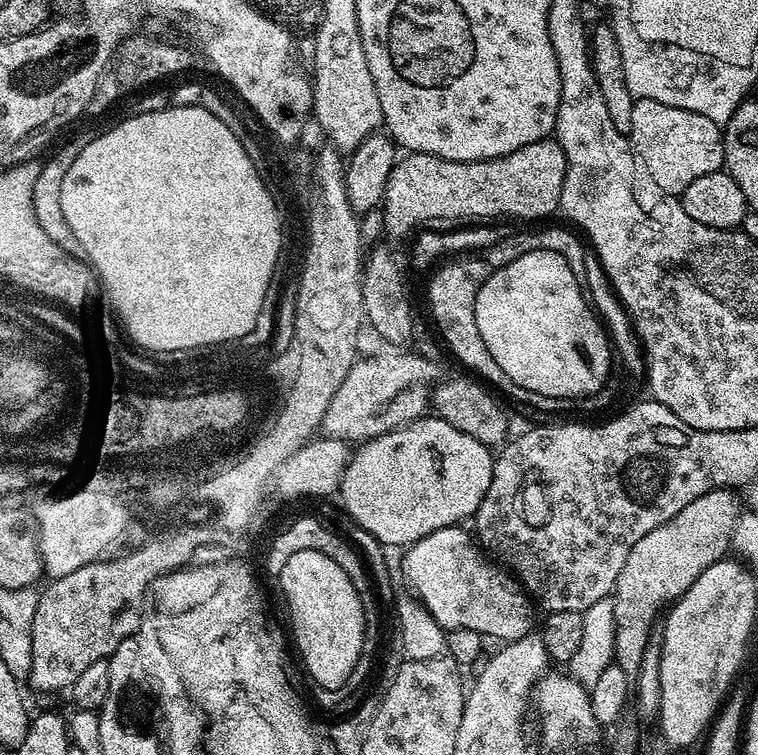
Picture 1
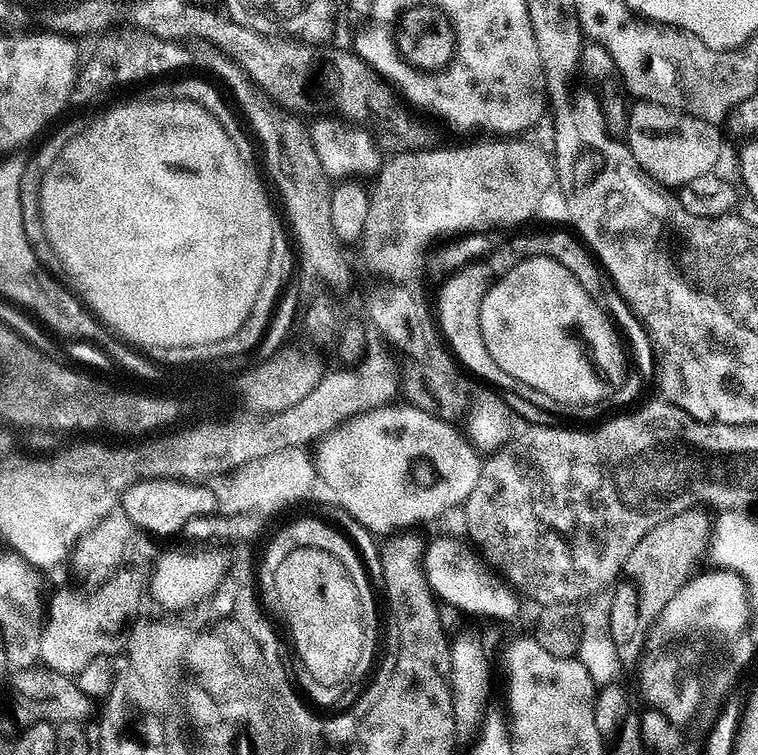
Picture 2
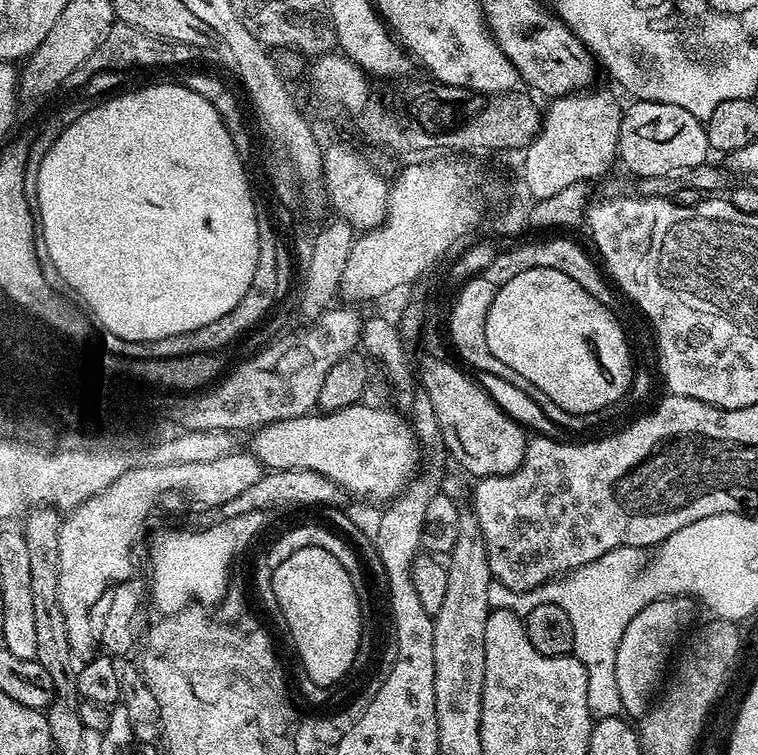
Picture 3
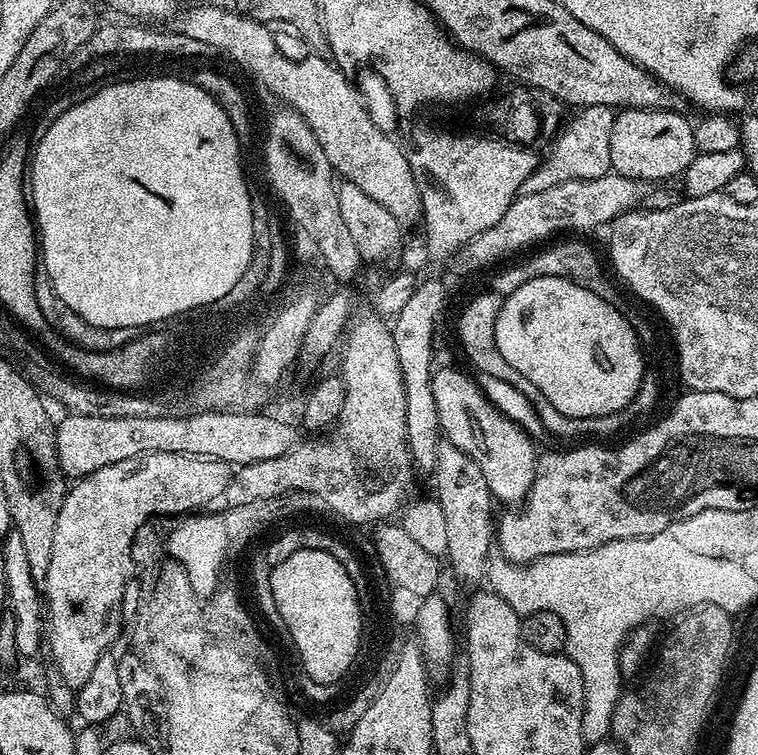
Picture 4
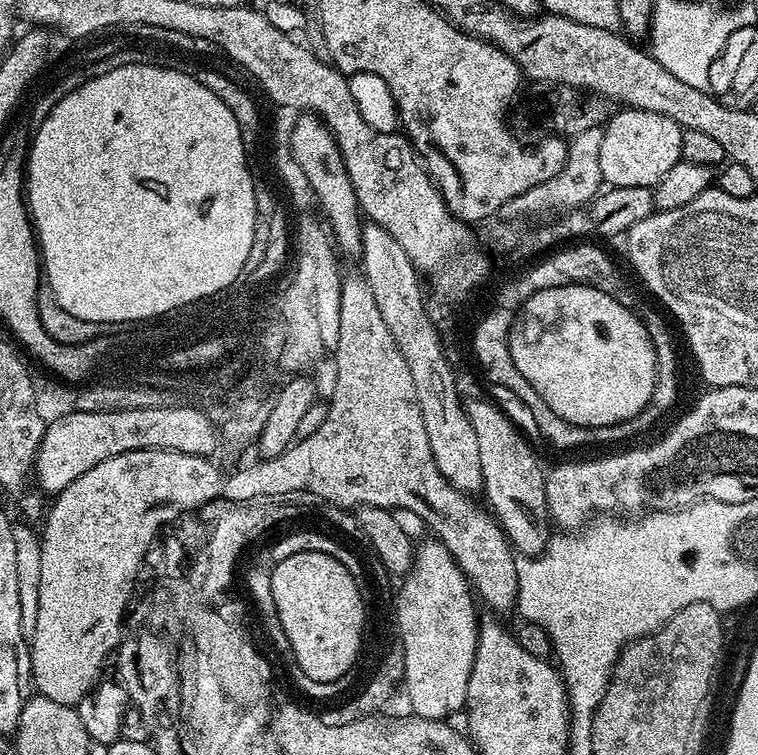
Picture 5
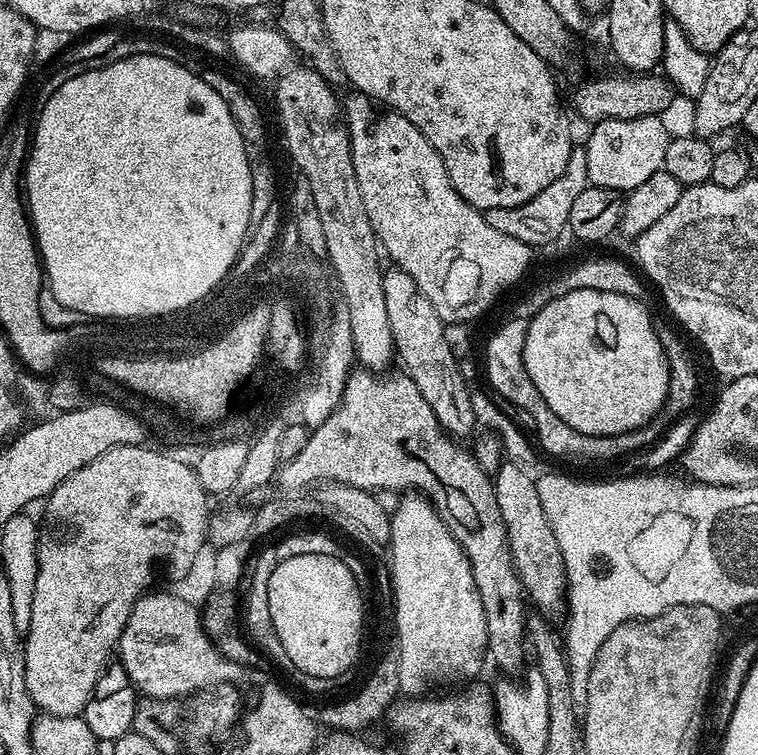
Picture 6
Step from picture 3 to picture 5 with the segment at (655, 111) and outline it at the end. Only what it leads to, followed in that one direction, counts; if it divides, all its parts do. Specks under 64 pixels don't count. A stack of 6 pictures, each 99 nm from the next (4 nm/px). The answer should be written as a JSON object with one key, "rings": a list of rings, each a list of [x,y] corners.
{"rings":[[[621,107],[620,112],[603,125],[602,150],[598,166],[602,166],[604,184],[613,188],[638,186],[655,189],[670,166],[682,159],[682,138],[685,129],[666,114],[654,114],[641,108]]]}

